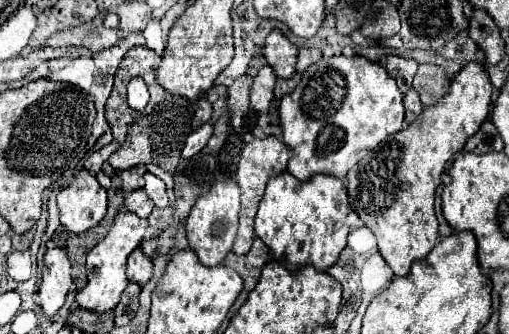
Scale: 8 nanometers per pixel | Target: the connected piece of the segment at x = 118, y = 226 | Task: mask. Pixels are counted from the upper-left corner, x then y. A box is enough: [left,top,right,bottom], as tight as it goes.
[77,209,149,313]

